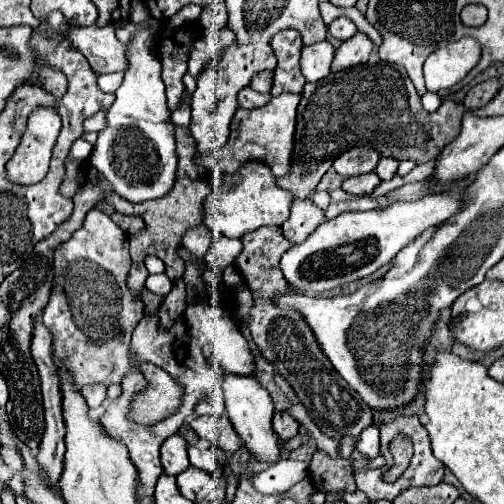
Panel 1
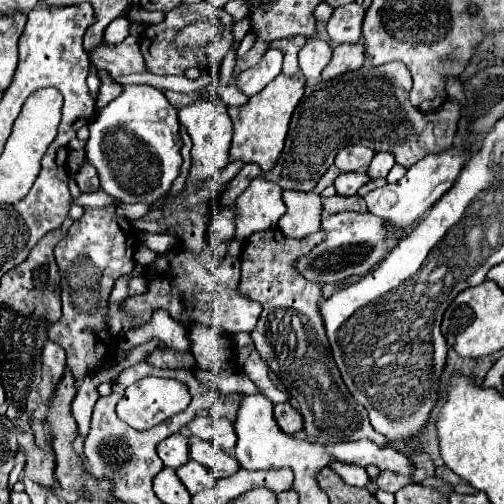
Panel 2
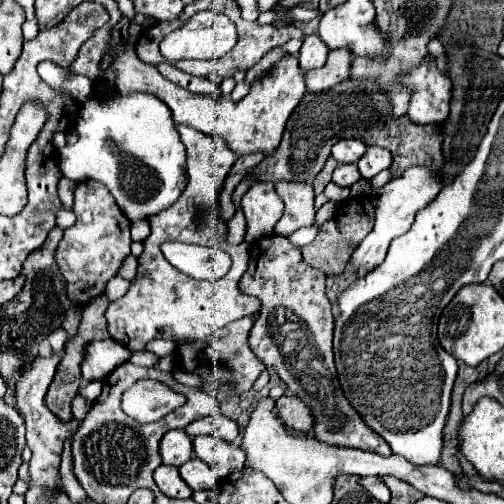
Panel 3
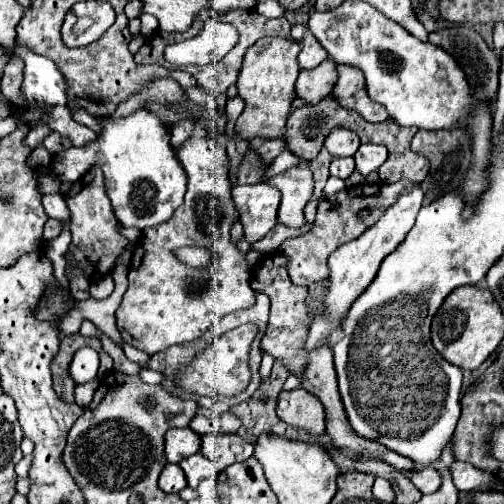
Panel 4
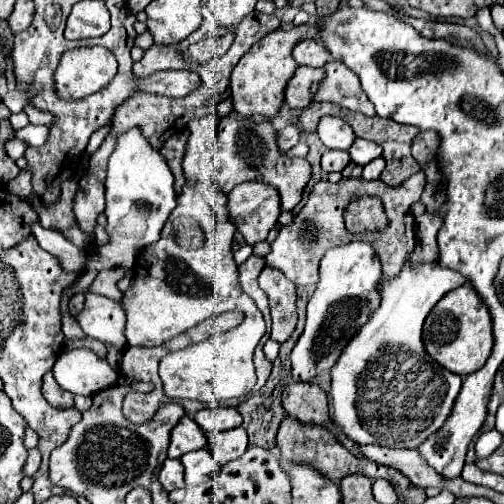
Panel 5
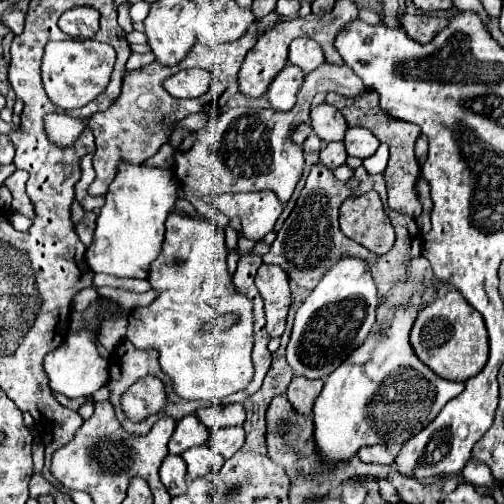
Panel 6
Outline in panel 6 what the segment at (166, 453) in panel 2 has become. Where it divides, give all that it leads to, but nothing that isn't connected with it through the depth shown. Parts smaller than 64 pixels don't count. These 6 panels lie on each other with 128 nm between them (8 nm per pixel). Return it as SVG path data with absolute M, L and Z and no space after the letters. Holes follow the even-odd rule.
M194 414L184 416L182 420L178 420L178 426L170 438L168 450L170 454L182 454L192 446L206 444L208 436L210 436L208 428L204 428L204 424L200 424L200 420Z

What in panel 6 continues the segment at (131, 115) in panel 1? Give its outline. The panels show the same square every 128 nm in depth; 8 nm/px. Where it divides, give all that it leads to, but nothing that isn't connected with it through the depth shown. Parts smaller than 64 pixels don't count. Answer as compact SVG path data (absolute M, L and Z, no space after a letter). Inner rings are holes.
M122 160L104 198L106 204L96 220L92 246L86 250L88 266L92 272L124 278L148 278L150 264L156 260L162 248L164 222L178 198L176 174L170 170Z

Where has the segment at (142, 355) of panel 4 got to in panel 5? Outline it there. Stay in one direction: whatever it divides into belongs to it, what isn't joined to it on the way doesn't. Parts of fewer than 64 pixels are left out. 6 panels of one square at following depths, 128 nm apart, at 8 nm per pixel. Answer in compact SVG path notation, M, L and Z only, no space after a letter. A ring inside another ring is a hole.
M112 268L112 270L104 270L104 272L98 272L94 284L90 286L92 292L96 294L104 294L116 302L122 301L122 292L118 288L118 278L124 278L126 276L126 268Z

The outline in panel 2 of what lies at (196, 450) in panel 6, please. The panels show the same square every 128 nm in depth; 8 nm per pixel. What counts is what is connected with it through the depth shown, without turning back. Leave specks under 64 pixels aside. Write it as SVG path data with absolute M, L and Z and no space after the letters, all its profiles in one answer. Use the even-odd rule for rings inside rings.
M190 460L190 462L184 464L184 466L180 466L180 468L176 470L176 474L178 474L180 482L186 486L186 490L188 490L192 496L198 494L200 490L208 488L208 486L214 482L212 472L208 472L208 468L196 464L194 460Z

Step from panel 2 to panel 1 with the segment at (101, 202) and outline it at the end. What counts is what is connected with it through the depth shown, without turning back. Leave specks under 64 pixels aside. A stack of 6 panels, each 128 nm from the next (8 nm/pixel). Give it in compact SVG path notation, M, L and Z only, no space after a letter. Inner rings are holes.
M188 176L178 178L174 190L164 196L164 198L156 198L156 200L146 200L140 204L132 204L128 200L124 200L122 196L116 196L111 191L107 181L102 181L102 188L108 192L105 203L112 205L116 210L122 210L126 214L140 214L146 222L146 228L140 230L134 240L130 240L130 256L132 256L132 270L128 274L128 288L136 294L142 292L144 282L146 282L146 266L144 266L144 256L166 256L168 260L174 260L174 280L178 280L184 274L184 260L176 254L176 246L182 242L182 236L188 228L192 226L200 226L202 224L202 200L210 194L210 184L202 182L202 180L190 180Z

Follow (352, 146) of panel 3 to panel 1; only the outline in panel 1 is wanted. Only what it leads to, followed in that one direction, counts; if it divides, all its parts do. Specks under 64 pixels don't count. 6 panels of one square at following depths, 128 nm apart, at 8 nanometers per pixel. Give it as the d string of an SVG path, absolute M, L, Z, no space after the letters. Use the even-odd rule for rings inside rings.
M352 148L334 160L334 170L344 178L362 176L374 172L378 160L380 154L374 148Z

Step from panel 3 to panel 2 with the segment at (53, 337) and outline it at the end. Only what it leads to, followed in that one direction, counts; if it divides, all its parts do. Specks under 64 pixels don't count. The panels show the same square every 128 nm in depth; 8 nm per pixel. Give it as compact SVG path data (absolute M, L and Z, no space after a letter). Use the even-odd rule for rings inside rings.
M48 340L42 348L42 364L50 370L52 390L54 390L66 374L66 354L64 354L64 350L60 346L56 346L56 342Z

